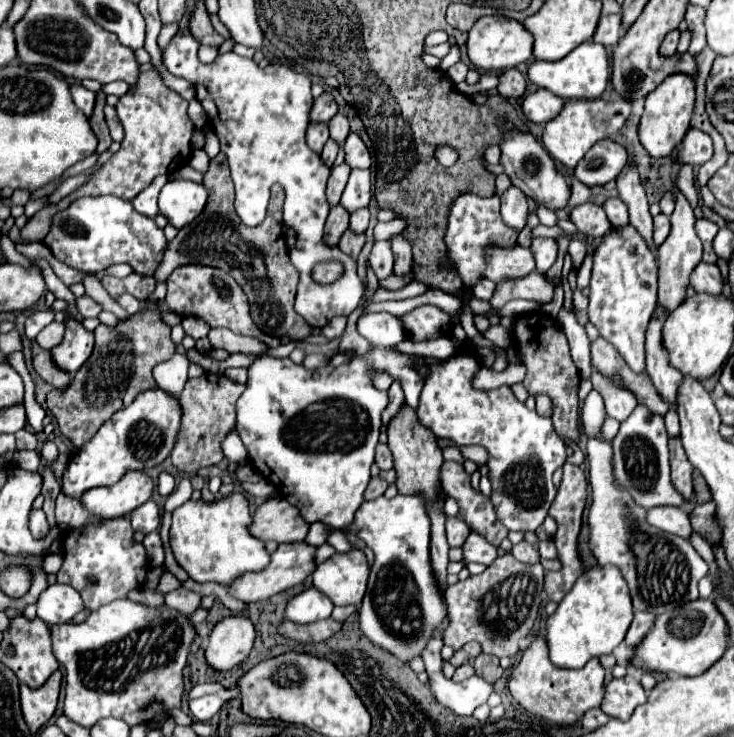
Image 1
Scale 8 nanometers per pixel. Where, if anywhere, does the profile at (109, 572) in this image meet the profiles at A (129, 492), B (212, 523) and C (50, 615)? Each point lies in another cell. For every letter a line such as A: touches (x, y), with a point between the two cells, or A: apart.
A: touches (116, 517)
B: apart
C: touches (75, 590)

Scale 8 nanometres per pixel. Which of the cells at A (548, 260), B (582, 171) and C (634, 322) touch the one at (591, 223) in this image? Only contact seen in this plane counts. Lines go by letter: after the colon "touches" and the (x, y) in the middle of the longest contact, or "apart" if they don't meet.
A: apart
B: apart
C: touches (604, 236)

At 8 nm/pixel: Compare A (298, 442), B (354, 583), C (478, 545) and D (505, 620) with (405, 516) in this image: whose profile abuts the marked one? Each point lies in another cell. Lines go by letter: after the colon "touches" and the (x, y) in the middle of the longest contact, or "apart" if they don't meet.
A: touches (354, 515)
B: touches (366, 587)
C: apart
D: touches (446, 604)

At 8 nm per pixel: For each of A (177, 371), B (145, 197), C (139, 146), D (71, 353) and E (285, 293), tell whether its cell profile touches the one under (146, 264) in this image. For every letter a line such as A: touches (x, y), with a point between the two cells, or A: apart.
A: apart
B: touches (140, 212)
C: touches (80, 198)
D: apart
E: touches (161, 259)

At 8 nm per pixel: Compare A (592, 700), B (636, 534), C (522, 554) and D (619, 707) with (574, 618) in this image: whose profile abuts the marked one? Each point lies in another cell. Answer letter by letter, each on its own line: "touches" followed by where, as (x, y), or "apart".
A: touches (562, 666)
B: touches (625, 580)
C: apart
D: apart

